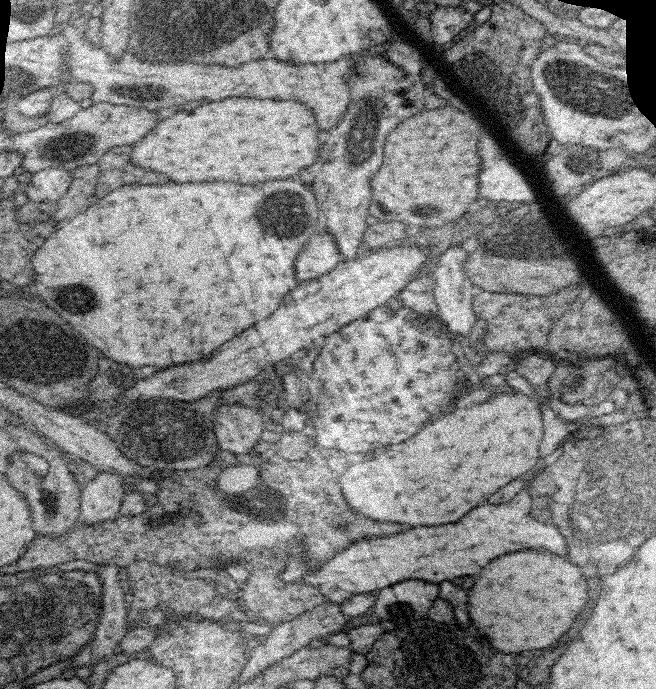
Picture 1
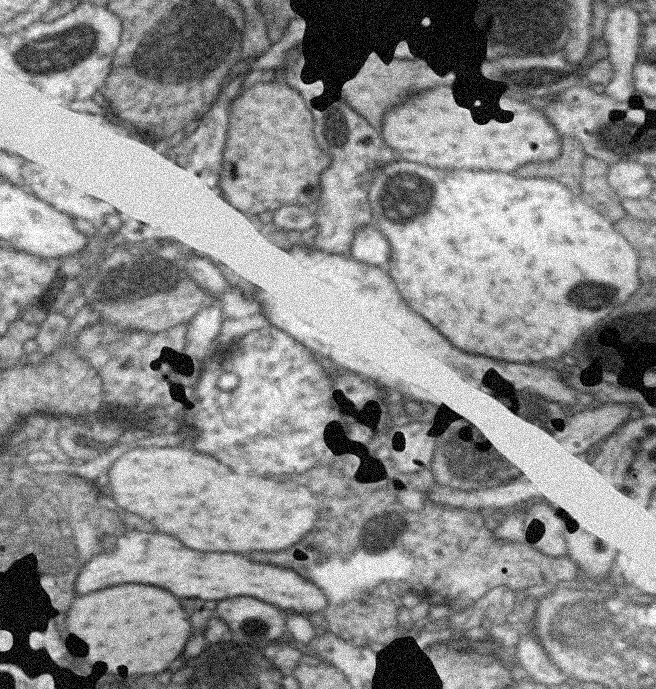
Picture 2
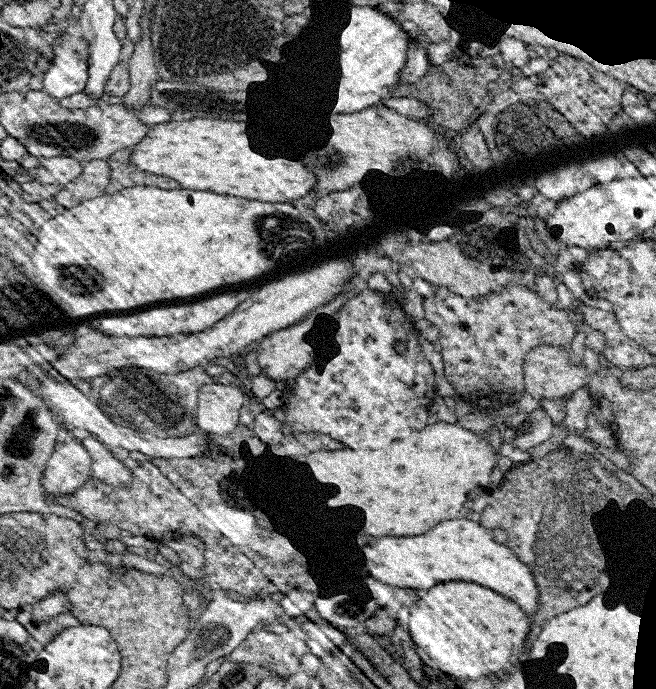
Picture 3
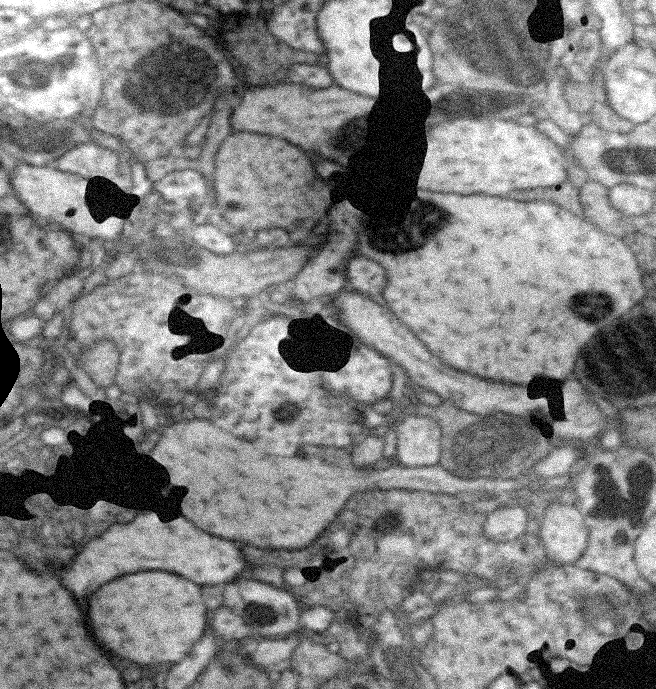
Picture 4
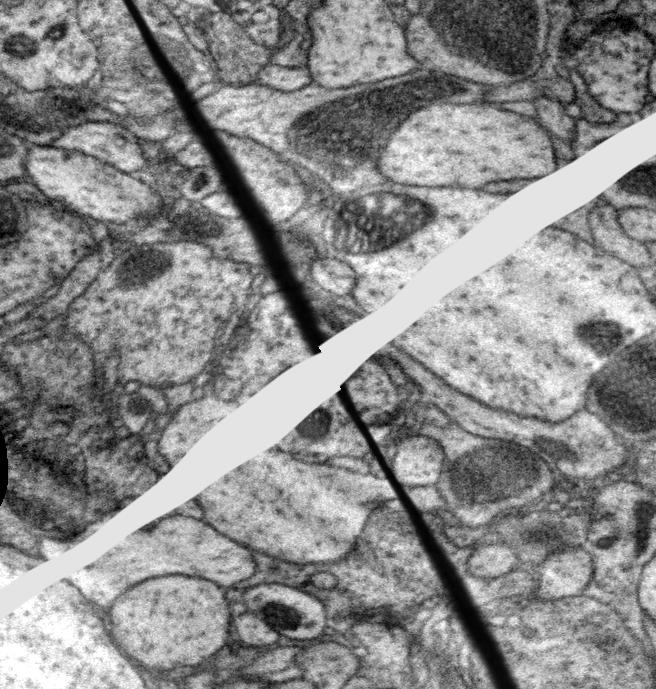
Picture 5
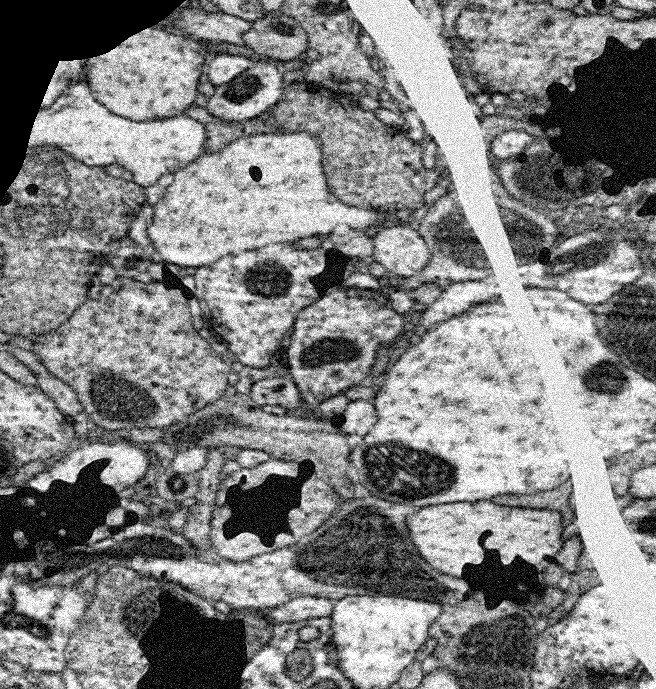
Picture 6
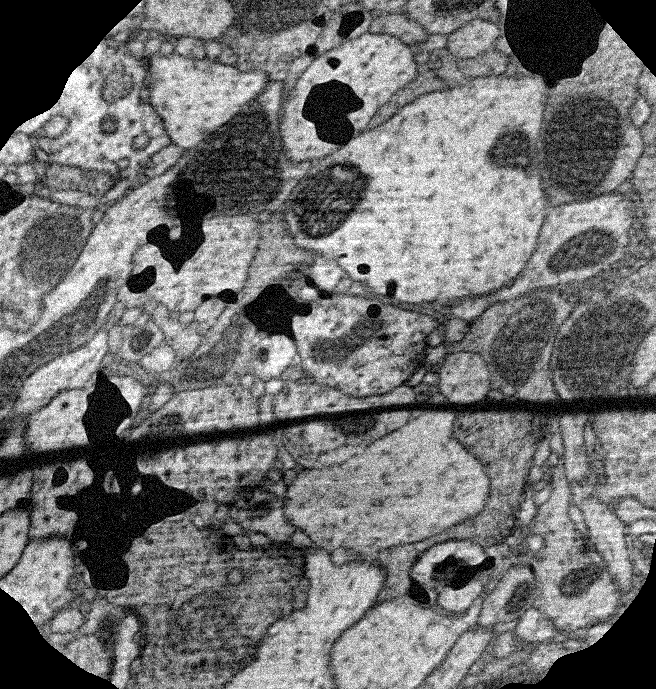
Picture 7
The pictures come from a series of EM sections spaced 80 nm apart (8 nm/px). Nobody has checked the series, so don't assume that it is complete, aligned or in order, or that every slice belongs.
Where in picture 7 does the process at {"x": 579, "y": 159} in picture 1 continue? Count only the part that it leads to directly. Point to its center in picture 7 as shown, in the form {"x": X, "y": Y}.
{"x": 73, "y": 370}

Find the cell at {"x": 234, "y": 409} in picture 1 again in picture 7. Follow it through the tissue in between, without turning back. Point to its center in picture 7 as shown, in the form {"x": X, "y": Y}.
{"x": 465, "y": 378}

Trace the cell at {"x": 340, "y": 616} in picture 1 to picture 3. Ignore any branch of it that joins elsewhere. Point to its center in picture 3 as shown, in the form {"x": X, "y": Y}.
{"x": 225, "y": 623}

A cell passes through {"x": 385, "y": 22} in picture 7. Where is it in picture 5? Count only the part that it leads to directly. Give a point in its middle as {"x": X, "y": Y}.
{"x": 549, "y": 110}

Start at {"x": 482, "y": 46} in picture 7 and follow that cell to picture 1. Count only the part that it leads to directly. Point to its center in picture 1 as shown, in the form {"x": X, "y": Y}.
{"x": 48, "y": 185}

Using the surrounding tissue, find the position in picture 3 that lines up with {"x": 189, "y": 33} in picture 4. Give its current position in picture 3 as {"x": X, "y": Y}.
{"x": 519, "y": 88}

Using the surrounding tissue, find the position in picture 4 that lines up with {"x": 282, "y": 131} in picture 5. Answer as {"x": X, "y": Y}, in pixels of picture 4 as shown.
{"x": 316, "y": 134}

